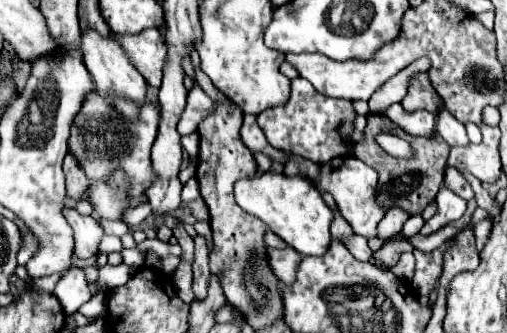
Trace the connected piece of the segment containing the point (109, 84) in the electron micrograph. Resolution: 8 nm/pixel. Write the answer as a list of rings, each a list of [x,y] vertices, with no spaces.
[[[87,28],[81,32],[81,56],[83,56],[83,64],[85,68],[89,70],[91,78],[93,78],[93,84],[95,88],[101,92],[101,94],[107,94],[109,90],[113,92],[123,92],[127,94],[127,100],[115,100],[115,108],[127,118],[137,118],[137,112],[139,112],[139,106],[143,104],[145,100],[145,90],[147,90],[147,82],[145,78],[139,74],[139,70],[135,66],[131,66],[131,58],[129,54],[121,48],[121,44],[117,42],[115,34],[109,34],[107,38],[101,36],[97,30],[93,28]]]

